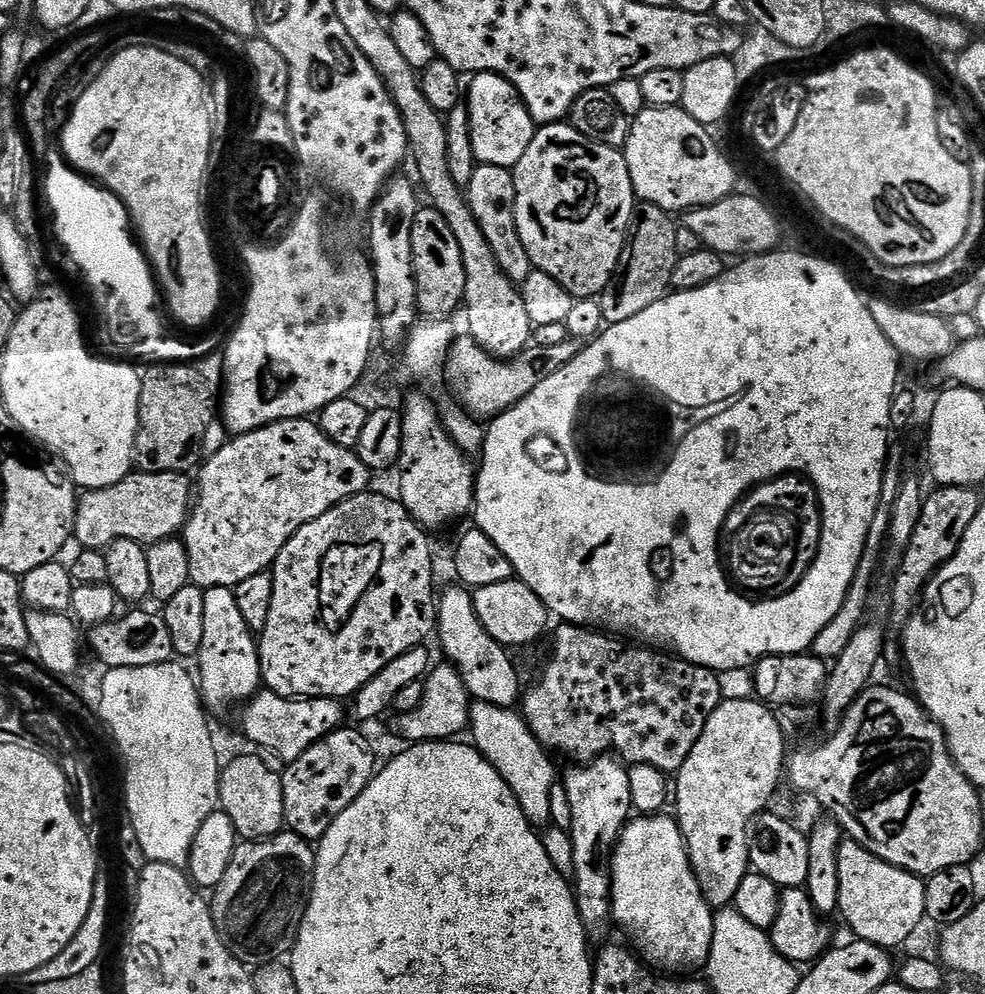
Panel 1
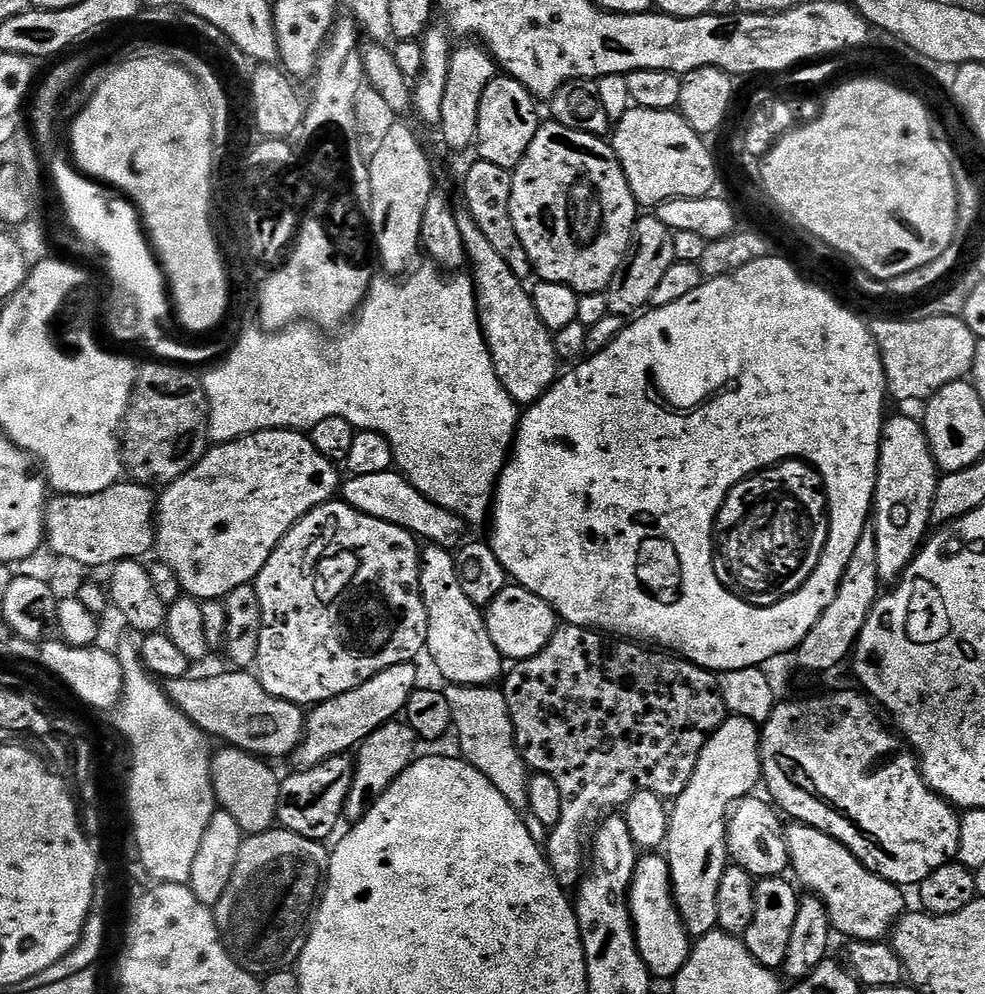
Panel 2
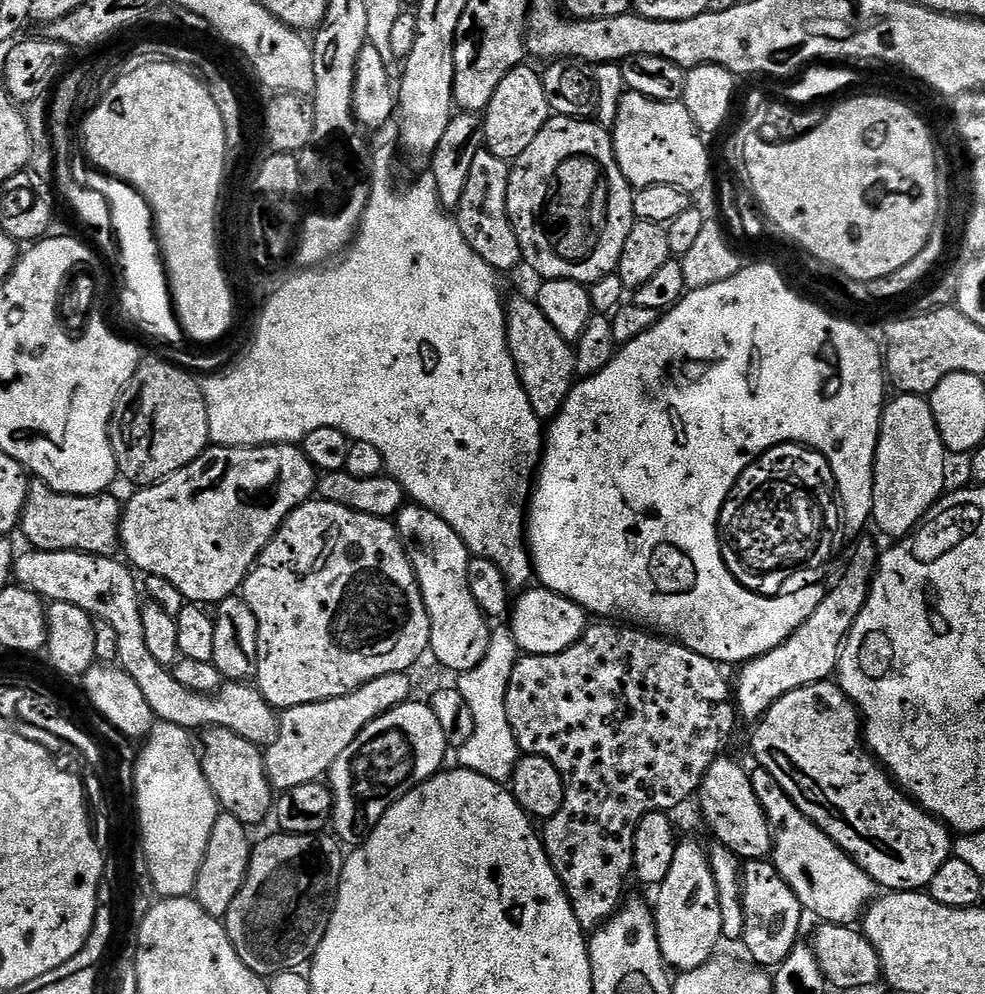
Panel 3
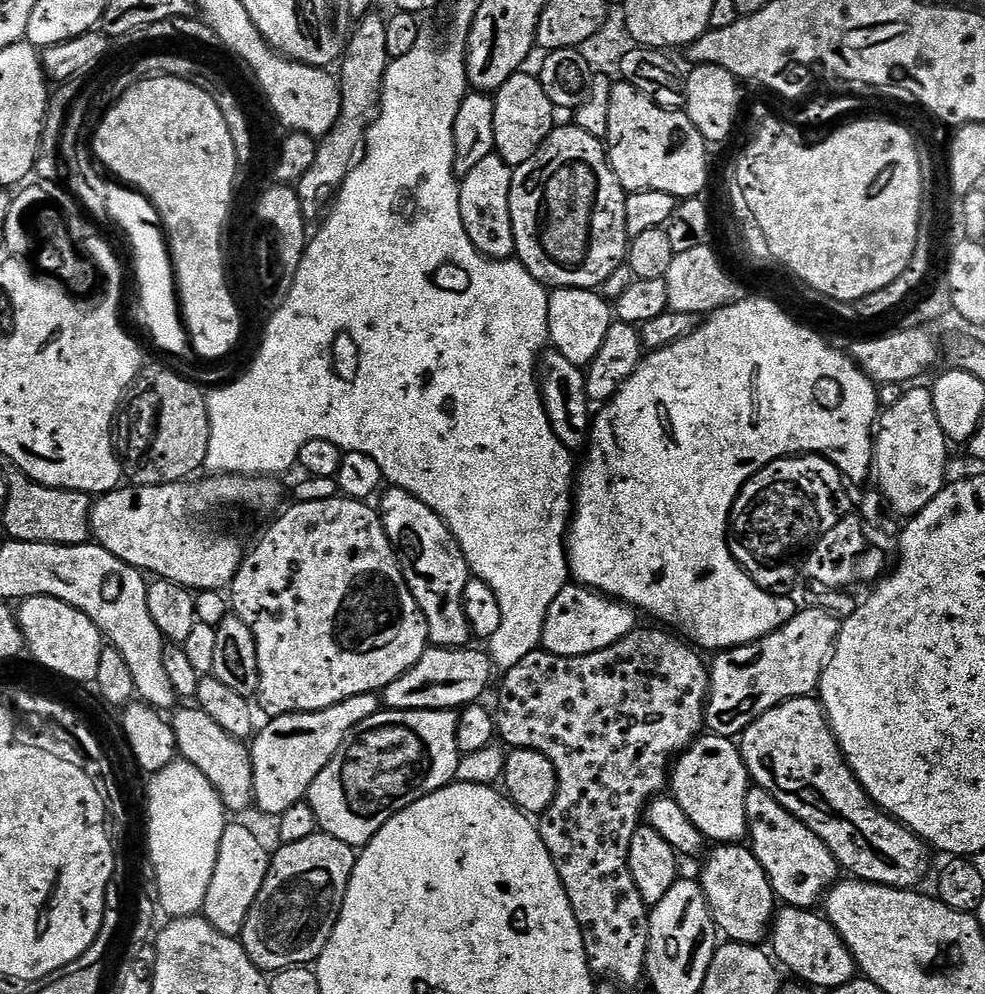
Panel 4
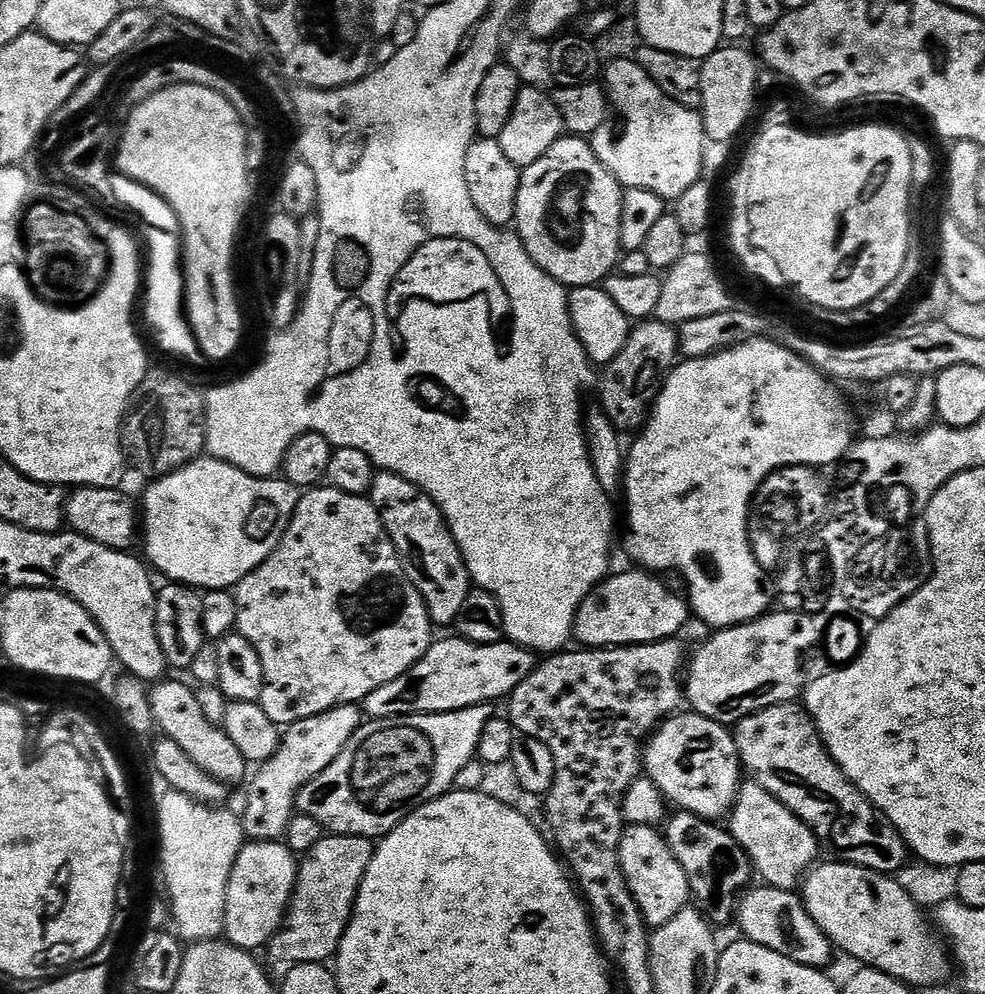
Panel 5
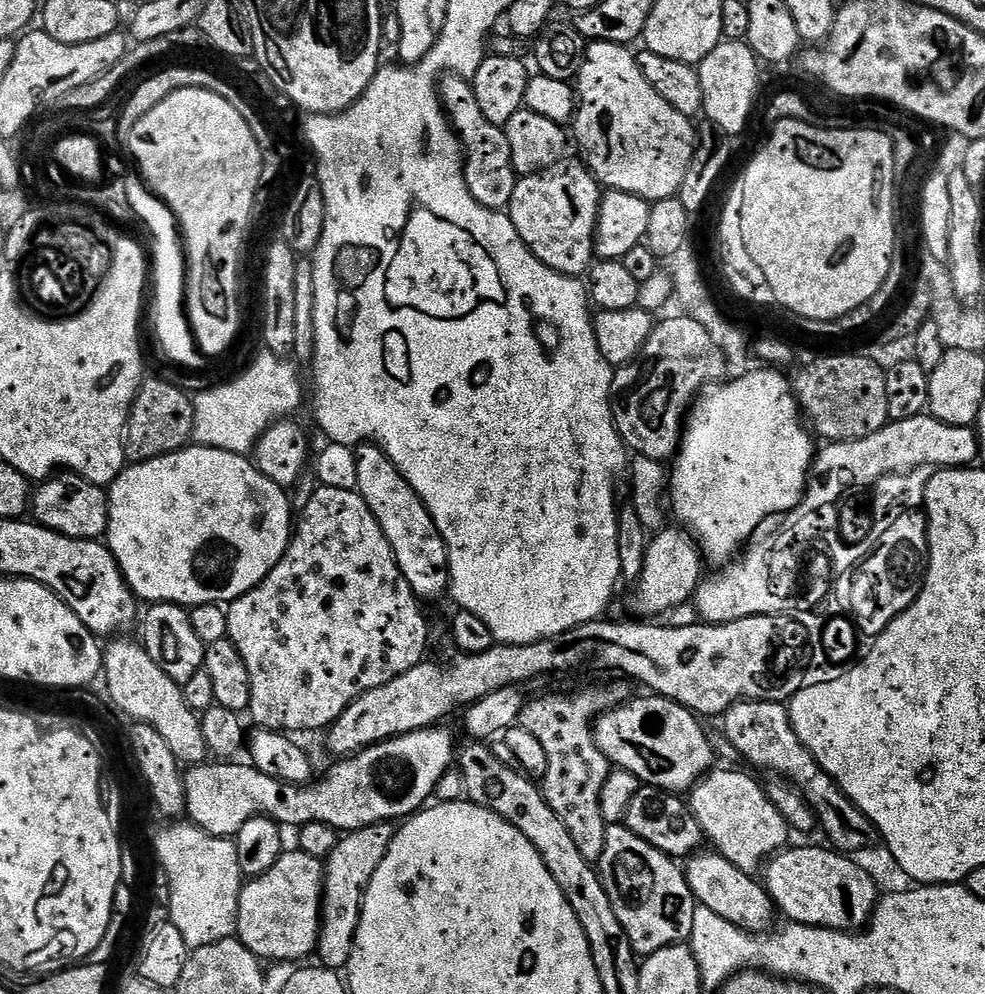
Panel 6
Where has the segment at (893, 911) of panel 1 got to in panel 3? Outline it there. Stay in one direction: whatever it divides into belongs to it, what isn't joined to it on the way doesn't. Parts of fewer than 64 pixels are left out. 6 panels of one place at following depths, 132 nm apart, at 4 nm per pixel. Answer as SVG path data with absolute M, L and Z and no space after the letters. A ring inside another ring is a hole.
M756 766L753 769L750 775L754 794L774 833L771 859L790 890L794 890L801 908L805 913L812 915L813 912L817 921L825 924L855 925L868 905L877 899L878 885L814 821L799 812L765 768Z

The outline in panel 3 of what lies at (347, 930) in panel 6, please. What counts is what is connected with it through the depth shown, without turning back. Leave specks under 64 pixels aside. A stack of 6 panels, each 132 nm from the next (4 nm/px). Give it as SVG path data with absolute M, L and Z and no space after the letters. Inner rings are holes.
M290 832L275 835L266 837L261 844L259 841L253 847L242 890L238 890L238 898L230 902L230 910L222 917L224 929L238 958L242 958L250 970L265 978L279 972L303 969L311 961L328 929L346 859L345 853L340 853L341 845L331 835L294 836Z

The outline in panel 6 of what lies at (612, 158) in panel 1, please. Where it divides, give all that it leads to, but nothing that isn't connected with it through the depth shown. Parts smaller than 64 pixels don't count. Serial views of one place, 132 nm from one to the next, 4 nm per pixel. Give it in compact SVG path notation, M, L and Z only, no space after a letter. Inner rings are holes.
M565 158L545 172L517 179L514 198L506 211L522 242L545 266L580 278L594 263L602 188L587 167L576 160Z

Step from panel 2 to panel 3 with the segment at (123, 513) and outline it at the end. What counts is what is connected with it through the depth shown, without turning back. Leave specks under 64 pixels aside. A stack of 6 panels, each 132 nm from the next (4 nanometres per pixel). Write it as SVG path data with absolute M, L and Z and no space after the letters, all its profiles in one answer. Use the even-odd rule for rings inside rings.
M38 479L31 481L28 489L28 497L24 503L24 512L20 515L20 522L18 525L19 531L24 531L24 536L29 540L31 547L37 552L85 552L91 556L112 556L117 549L120 548L120 517L122 515L121 501L116 501L112 494L101 494L98 496L71 496L65 492L54 492L51 486L42 483Z

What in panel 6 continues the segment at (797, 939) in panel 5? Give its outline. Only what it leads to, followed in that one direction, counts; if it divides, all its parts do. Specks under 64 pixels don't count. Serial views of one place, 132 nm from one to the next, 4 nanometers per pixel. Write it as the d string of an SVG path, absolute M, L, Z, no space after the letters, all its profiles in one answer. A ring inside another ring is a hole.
M700 850L687 861L688 885L694 894L697 905L706 910L714 910L718 918L726 918L731 924L738 924L749 930L768 930L773 927L774 905L768 889L759 879L738 870L738 866L721 856L715 850ZM689 863L689 864L688 864Z

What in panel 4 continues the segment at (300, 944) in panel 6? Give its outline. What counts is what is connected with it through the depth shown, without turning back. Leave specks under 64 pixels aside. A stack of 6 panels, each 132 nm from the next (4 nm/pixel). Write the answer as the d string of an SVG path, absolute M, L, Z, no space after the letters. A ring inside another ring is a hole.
M225 823L222 846L218 846L218 862L214 862L214 878L210 878L210 890L206 890L202 909L204 919L214 926L214 930L239 937L250 914L250 906L254 906L262 882L266 882L269 863L269 849L264 849L263 842L246 825Z

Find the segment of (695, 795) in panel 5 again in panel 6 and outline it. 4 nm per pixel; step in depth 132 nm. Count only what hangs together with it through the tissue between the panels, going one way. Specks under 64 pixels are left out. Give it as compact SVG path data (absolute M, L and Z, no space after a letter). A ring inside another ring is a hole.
M644 694L641 700L633 698L604 713L596 721L594 731L602 754L613 766L632 772L645 785L684 794L713 767L712 744L699 722L697 713L678 702Z

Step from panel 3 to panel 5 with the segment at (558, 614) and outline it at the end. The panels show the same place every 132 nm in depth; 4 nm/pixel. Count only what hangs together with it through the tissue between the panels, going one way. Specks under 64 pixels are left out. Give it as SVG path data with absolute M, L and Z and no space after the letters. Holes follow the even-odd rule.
M647 570L609 575L593 588L578 606L572 635L585 649L625 648L628 644L649 644L679 637L684 623L690 620L690 609L683 595L675 596L659 575Z

